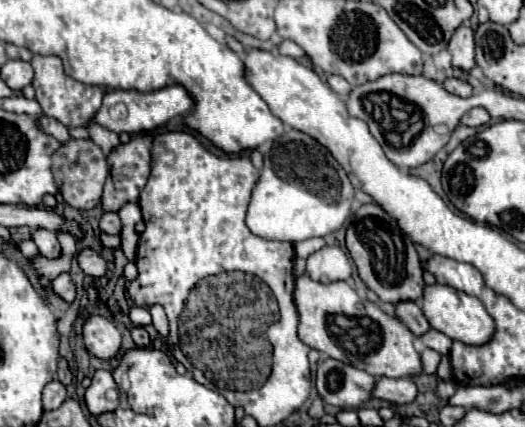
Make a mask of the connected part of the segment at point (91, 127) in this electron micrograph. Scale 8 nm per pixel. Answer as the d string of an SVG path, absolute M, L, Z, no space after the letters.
M89 123L89 125L87 125L87 131L89 131L91 139L103 149L105 155L109 155L109 151L111 151L115 145L119 145L119 137L117 137L113 131L107 131L107 129L103 129L103 127L95 125L95 123Z

